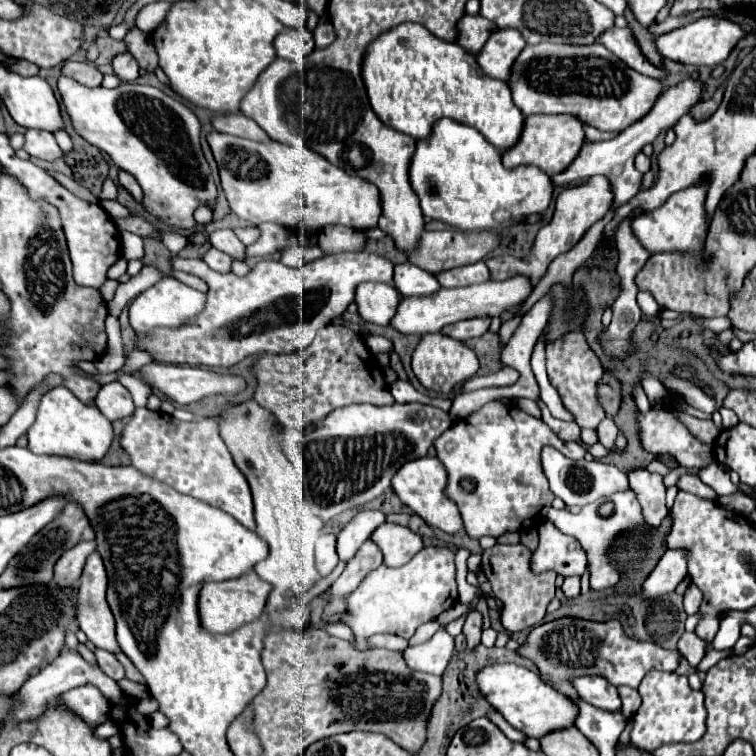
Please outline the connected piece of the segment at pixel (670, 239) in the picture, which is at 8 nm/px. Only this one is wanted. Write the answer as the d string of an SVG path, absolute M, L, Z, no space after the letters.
M694 184L682 192L672 194L660 208L654 212L642 214L632 222L632 230L642 242L642 246L650 254L658 252L682 252L682 254L692 254L700 256L704 250L704 240L708 234L708 224L706 224L706 212L704 212L704 198L706 198L706 186Z

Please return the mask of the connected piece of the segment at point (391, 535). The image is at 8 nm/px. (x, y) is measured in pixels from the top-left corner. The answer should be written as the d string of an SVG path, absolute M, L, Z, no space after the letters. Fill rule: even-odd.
M388 522L378 526L372 532L370 540L374 540L378 544L378 548L382 550L384 564L390 568L404 566L406 562L412 560L414 554L418 554L422 550L422 538L418 534L410 532L404 526L388 524Z

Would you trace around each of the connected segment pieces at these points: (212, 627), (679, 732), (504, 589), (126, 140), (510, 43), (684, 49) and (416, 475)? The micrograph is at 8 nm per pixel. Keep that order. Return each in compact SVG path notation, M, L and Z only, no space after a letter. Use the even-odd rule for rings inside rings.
M254 570L246 572L240 578L232 578L232 580L226 580L226 582L210 582L210 584L204 584L204 588L200 590L200 600L198 600L202 626L208 632L228 634L228 632L236 630L242 624L248 624L248 622L258 620L260 614L264 612L264 606L266 606L266 600L268 600L270 590L272 590L272 586L268 582L260 580Z
M652 670L640 682L638 692L642 696L642 706L634 716L634 728L630 734L634 746L644 750L656 750L662 744L696 742L704 736L706 732L704 694L690 688L688 676L680 676L676 672Z
M496 544L490 550L484 550L482 554L482 572L492 584L492 592L498 600L502 600L502 626L506 632L522 632L526 628L534 628L542 624L546 616L546 606L554 598L554 572L544 572L544 574L534 574L530 570L530 550L524 544L514 544L514 546L504 546Z
M60 78L58 90L62 94L62 102L70 114L70 120L74 124L74 130L88 140L90 144L104 150L112 162L120 168L132 174L140 188L144 190L144 210L152 216L160 218L164 224L172 228L194 228L194 210L198 206L214 208L216 204L216 184L210 174L210 166L204 160L202 148L200 148L200 122L188 110L182 102L176 98L164 94L162 90L154 86L142 86L138 84L138 92L134 84L120 84L114 90L108 88L86 88L78 84L76 80Z
M498 28L490 34L486 46L482 46L482 50L474 58L484 74L508 82L510 66L514 64L514 58L520 54L524 46L526 42L522 34L518 34L518 30Z
M708 16L708 18L698 18L682 28L676 28L672 32L666 32L662 36L656 36L654 38L654 46L656 46L656 52L666 58L666 60L674 60L674 62L680 62L680 64L690 64L690 66L718 66L722 64L728 54L732 52L732 48L736 46L736 42L744 36L746 32L730 22L730 20L722 20L722 18L714 18L714 16Z
M430 456L416 458L414 462L406 462L406 466L402 466L392 478L392 490L414 514L418 514L428 526L452 534L462 530L462 518L458 506L444 496L444 486L446 486L446 470L442 468L438 458L430 458Z

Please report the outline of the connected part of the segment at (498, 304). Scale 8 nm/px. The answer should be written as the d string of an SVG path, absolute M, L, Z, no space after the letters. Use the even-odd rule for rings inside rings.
M514 276L504 282L484 282L484 284L474 284L466 288L440 288L432 296L422 296L422 298L402 298L398 304L398 310L394 318L390 320L390 326L402 334L432 334L440 332L442 326L454 324L458 320L466 318L478 318L478 316L488 316L492 320L490 332L500 330L500 314L520 302L524 302L530 296L530 280L524 276Z

